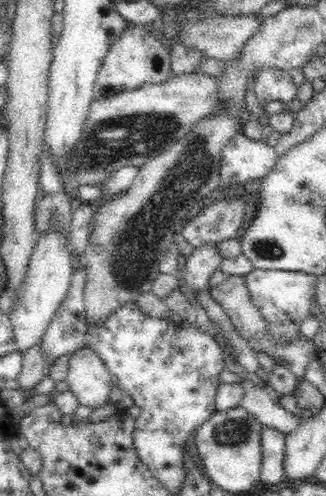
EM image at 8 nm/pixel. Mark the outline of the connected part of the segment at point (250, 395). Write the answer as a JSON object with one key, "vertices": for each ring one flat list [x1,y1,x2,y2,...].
{"vertices":[[250,379,240,380,238,387,242,389,239,406,260,422,262,427,275,428,285,436,305,422,298,413,281,408,273,393,268,389,260,388]]}

